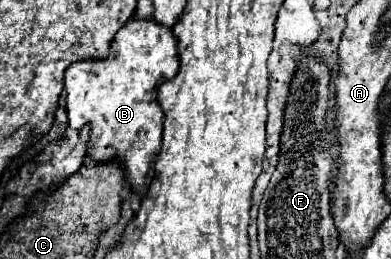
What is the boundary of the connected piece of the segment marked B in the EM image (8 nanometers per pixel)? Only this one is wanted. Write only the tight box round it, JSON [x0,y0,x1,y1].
[65,16,179,196]

